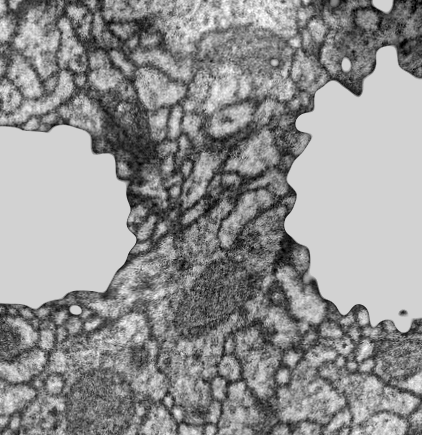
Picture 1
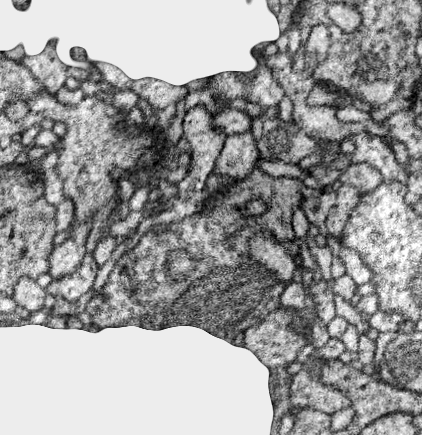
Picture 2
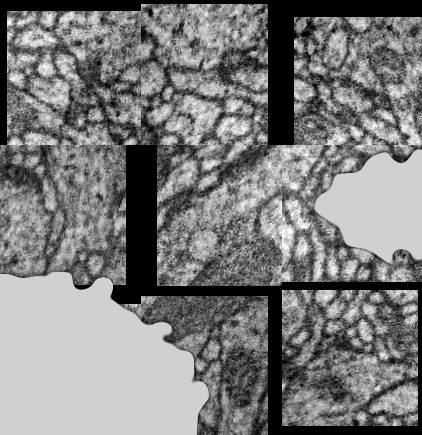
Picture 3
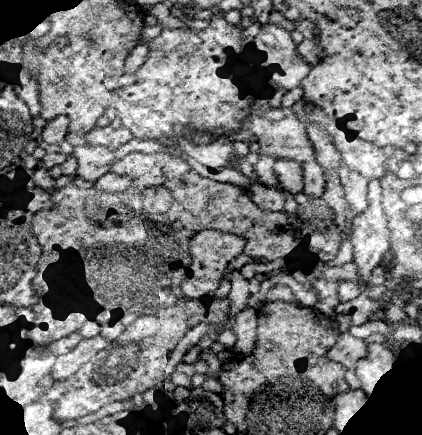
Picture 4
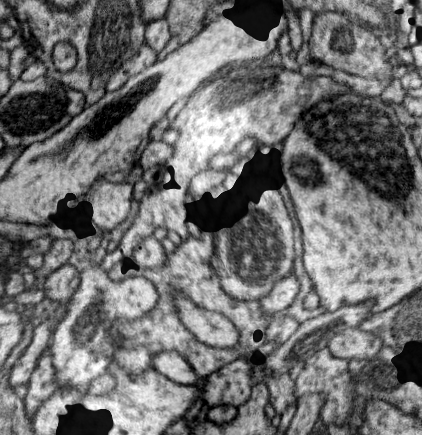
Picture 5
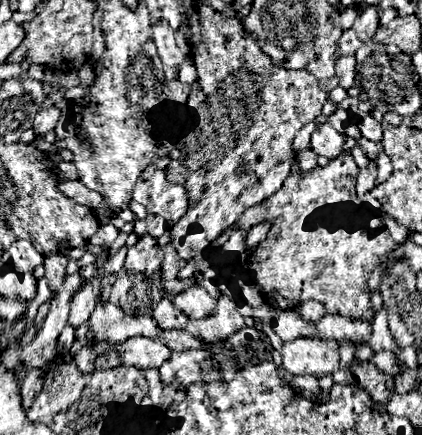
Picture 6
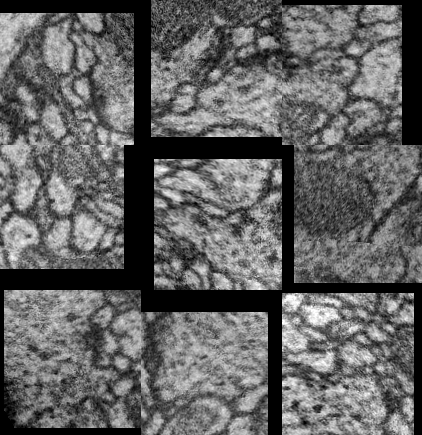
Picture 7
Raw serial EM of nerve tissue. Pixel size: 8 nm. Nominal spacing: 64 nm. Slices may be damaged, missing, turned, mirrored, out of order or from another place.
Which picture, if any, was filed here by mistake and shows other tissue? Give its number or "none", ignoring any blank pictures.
5

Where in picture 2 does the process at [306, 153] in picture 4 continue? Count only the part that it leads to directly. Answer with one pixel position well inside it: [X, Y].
[205, 143]

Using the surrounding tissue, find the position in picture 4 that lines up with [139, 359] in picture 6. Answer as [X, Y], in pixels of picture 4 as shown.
[366, 197]

